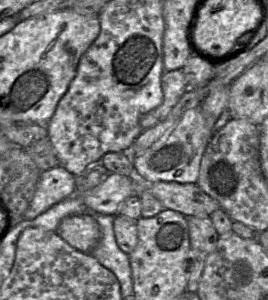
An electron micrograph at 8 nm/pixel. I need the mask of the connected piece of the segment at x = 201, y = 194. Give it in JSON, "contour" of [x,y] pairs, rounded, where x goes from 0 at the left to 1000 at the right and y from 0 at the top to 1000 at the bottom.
{"contour":[[[507,567],[481,590],[500,610],[507,650],[556,637],[619,697],[694,723],[772,723],[821,697],[817,677],[769,647],[731,610],[563,607],[541,600]]]}

